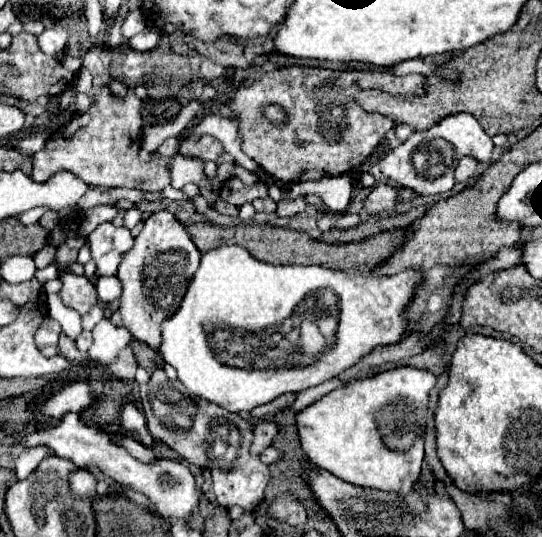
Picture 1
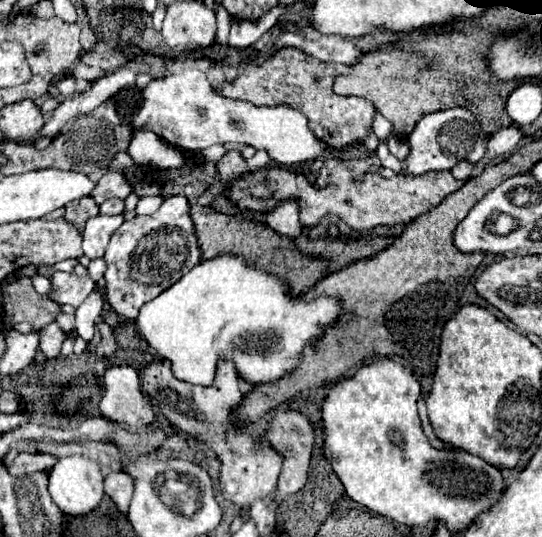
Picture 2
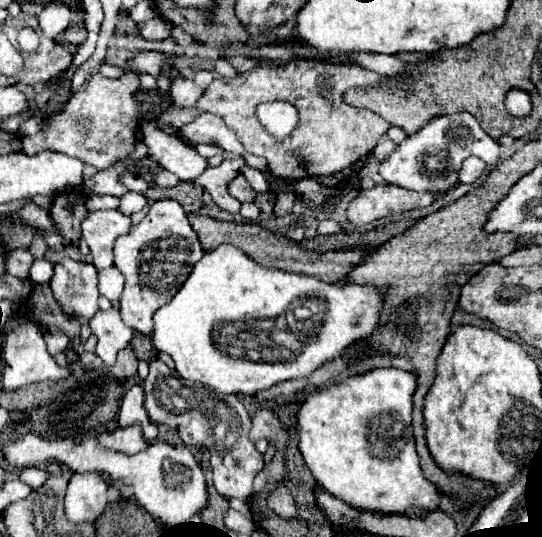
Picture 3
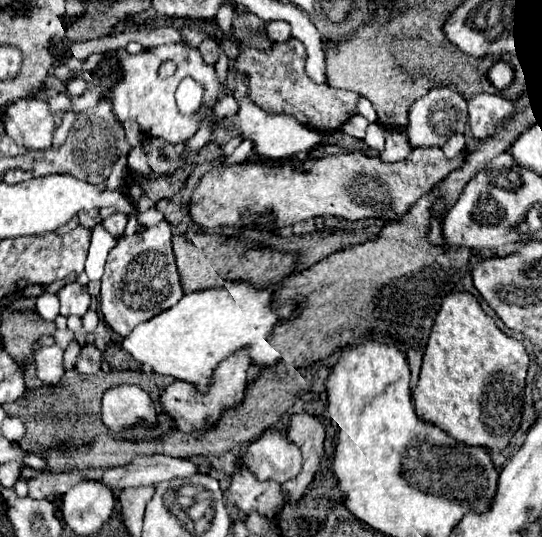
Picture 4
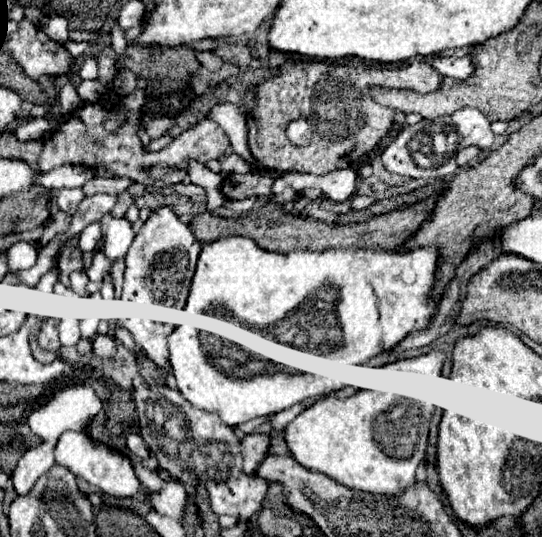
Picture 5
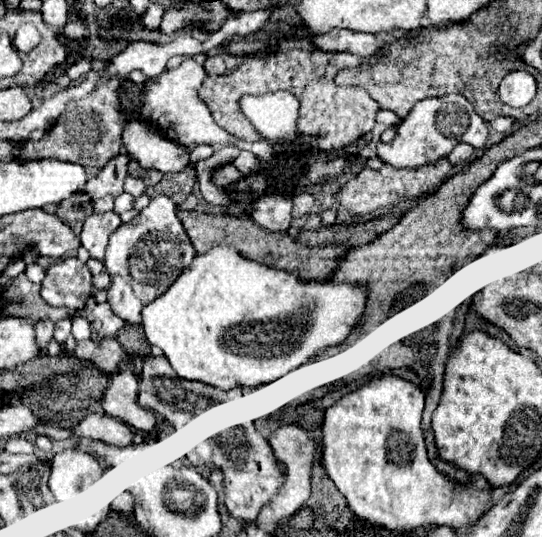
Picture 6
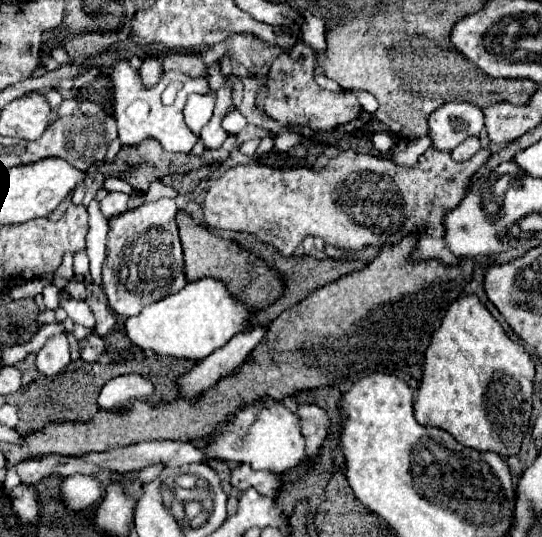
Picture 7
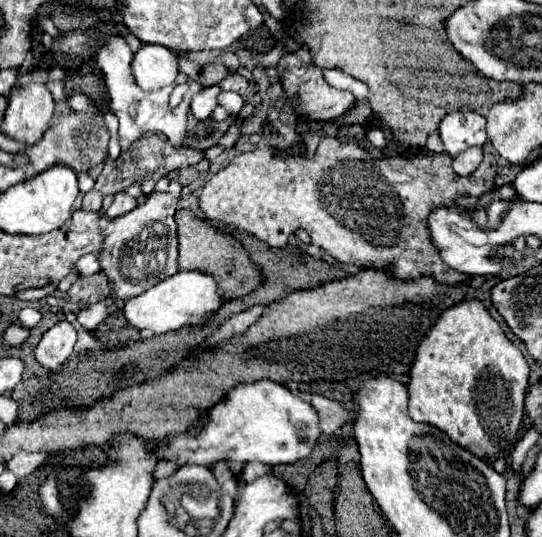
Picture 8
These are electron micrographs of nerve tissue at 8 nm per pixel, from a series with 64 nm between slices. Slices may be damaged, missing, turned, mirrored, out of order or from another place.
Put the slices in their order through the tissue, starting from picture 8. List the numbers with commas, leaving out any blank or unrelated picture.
8, 7, 4, 2, 6, 3, 1, 5

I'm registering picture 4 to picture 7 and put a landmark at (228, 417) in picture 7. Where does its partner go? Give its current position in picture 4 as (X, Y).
(229, 428)

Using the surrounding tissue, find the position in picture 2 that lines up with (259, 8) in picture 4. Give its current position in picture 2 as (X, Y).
(258, 25)

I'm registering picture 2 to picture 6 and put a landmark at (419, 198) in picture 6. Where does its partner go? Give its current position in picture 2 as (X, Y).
(421, 214)

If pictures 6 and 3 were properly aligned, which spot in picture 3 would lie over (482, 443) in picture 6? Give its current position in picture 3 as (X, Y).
(475, 433)

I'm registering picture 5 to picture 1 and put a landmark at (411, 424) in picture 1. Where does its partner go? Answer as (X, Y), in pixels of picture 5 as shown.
(409, 437)

